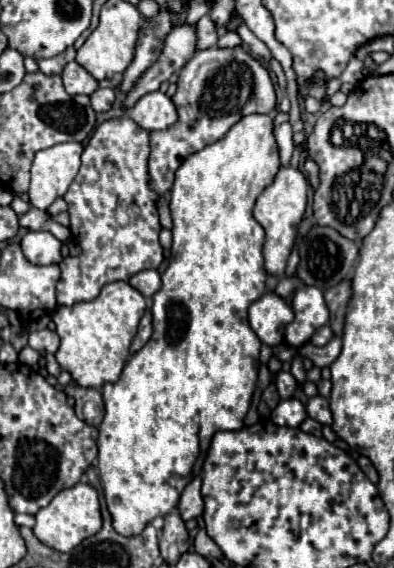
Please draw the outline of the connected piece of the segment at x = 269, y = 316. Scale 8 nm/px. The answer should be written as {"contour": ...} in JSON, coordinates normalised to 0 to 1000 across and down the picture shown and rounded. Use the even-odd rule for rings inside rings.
{"contour":[[[701,514],[660,521],[629,546],[629,563],[650,592],[680,606],[706,609],[716,606],[716,577],[746,563],[746,549],[736,549],[736,535],[711,525]]]}

